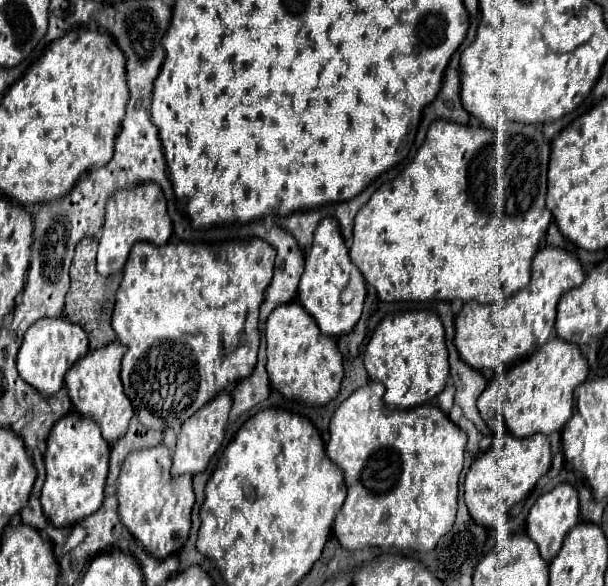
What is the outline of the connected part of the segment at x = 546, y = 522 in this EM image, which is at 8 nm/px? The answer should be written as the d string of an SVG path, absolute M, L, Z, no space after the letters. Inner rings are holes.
M569 483L557 485L553 491L541 495L529 511L527 517L527 535L537 543L541 557L549 563L563 545L565 535L579 523L579 497Z

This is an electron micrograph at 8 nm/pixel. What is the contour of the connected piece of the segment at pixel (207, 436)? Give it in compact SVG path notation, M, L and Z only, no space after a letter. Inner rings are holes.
M219 393L201 411L197 411L193 417L189 417L183 423L183 427L177 435L177 447L175 447L175 453L173 453L173 469L171 469L173 477L179 477L183 473L195 475L195 473L201 473L201 471L207 469L211 457L217 453L217 449L223 443L229 409L231 409L231 397L227 393Z

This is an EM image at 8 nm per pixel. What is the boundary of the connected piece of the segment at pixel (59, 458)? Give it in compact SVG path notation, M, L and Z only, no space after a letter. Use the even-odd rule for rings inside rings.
M71 411L61 421L57 421L57 425L53 427L53 431L47 439L47 453L45 453L47 479L45 479L45 485L41 491L41 505L43 505L45 517L55 527L71 527L71 525L79 523L81 519L89 517L91 513L95 513L103 501L107 465L109 465L109 443L103 439L101 429L91 419Z

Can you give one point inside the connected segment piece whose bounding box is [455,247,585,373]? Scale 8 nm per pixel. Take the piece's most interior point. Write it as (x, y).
(494, 336)

